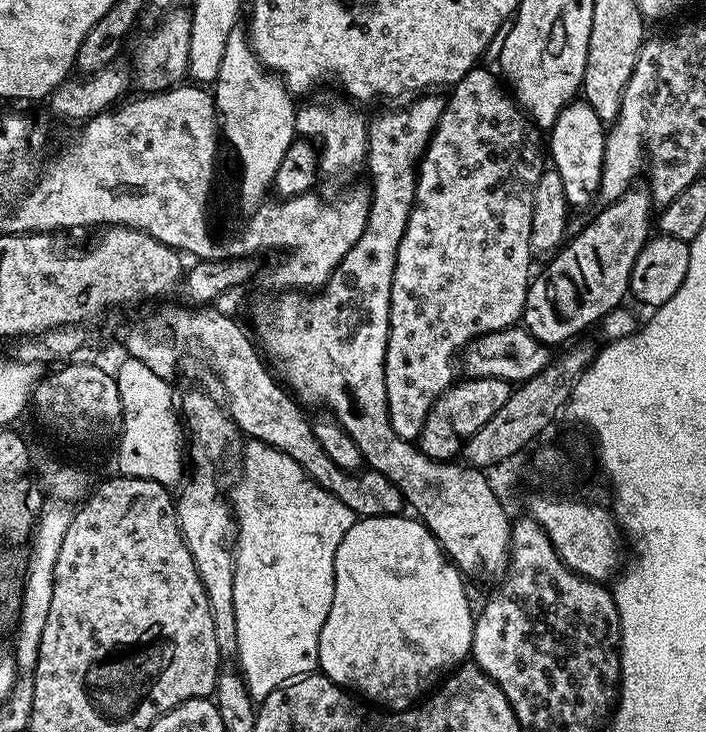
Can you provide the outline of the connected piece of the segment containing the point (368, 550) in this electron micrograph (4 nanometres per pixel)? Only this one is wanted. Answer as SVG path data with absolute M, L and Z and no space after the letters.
M408 514L360 518L357 519L354 526L350 526L350 530L346 530L346 538L342 538L334 558L334 574L336 575L334 578L334 602L330 602L330 614L326 614L326 622L322 626L322 634L318 642L319 671L330 677L343 689L353 694L359 694L361 697L369 696L369 698L364 698L384 710L403 710L413 707L418 698L431 693L449 673L465 663L472 651L474 608L472 612L472 604L468 601L468 592L464 589L465 577L460 569L444 555L444 549L432 537L427 526L420 523L419 519L406 515Z

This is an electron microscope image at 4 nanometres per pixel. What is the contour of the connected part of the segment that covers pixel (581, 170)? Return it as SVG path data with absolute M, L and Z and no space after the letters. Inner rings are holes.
M582 98L573 99L572 103L560 112L547 133L548 148L552 151L551 167L556 169L558 178L562 178L566 202L573 209L586 207L592 199L595 201L600 195L605 135L605 123L600 121Z

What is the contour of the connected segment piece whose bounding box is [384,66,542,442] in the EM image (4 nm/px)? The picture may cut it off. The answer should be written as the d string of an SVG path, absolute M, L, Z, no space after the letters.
M477 66L471 72L467 72L451 89L452 97L447 97L442 118L418 165L416 199L412 202L410 218L406 222L406 234L402 234L402 246L398 246L398 262L394 262L394 282L390 290L390 330L384 359L386 402L388 403L390 426L394 426L394 434L398 434L398 438L409 442L419 441L422 426L426 422L430 410L436 404L436 400L452 388L457 379L455 376L456 372L458 376L458 368L457 365L456 368L452 365L452 359L455 356L457 359L458 353L480 336L519 325L526 306L530 277L533 275L532 260L534 261L534 253L530 246L530 218L534 218L534 186L538 186L542 163L540 164L540 148L536 145L535 138L532 137L533 129L530 127L529 121L521 109L510 99L509 93L502 87L501 81L497 80L484 69L484 66Z

